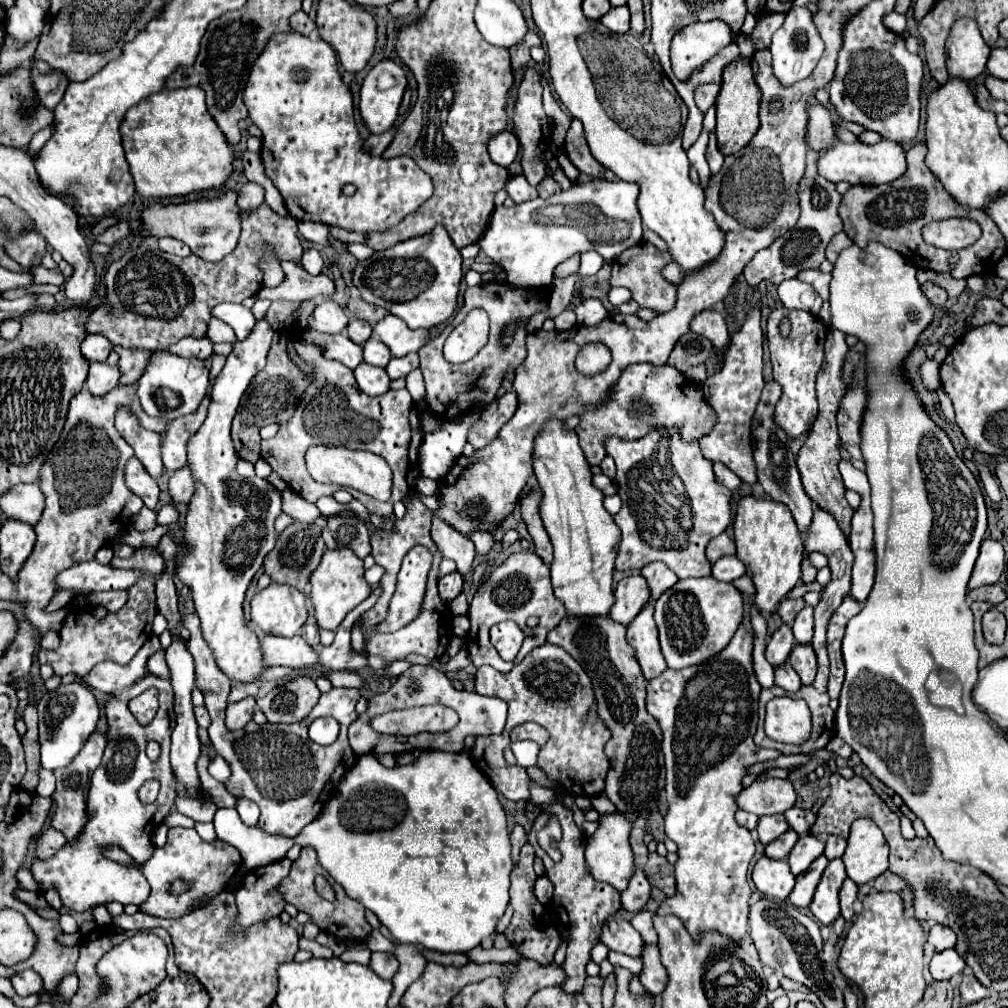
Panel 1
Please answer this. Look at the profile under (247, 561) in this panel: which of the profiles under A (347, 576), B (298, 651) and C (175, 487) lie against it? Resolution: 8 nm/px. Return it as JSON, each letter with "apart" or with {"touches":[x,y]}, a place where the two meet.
{"A":"apart","B":{"touches":[262,651]},"C":{"touches":[192,483]}}

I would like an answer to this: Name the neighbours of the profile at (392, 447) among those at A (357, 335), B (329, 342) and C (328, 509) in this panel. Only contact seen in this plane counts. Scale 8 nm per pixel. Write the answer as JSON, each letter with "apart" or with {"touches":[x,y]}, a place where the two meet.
{"A":"apart","B":{"touches":[322,351]},"C":{"touches":[322,496]}}

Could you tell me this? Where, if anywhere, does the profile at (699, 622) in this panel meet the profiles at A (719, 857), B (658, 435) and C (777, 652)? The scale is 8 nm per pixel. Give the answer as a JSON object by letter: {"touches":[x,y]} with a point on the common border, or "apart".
{"A":{"touches":[710,656]},"B":{"touches":[695,576]},"C":"apart"}

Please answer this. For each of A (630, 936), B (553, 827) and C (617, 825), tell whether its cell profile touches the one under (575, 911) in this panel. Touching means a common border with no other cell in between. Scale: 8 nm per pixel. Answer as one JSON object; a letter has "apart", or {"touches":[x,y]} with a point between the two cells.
{"A":{"touches":[602,927]},"B":{"touches":[556,843]},"C":{"touches":[592,874]}}

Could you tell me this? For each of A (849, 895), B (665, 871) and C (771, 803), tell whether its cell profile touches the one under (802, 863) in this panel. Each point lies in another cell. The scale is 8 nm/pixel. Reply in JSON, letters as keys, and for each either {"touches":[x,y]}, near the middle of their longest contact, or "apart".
{"A":"apart","B":"apart","C":"apart"}

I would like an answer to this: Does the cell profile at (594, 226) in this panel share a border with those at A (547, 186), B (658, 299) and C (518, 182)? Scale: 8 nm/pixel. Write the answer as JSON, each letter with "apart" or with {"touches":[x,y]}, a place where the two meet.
{"A":{"touches":[549,195]},"B":{"touches":[625,250]},"C":{"touches":[527,200]}}

